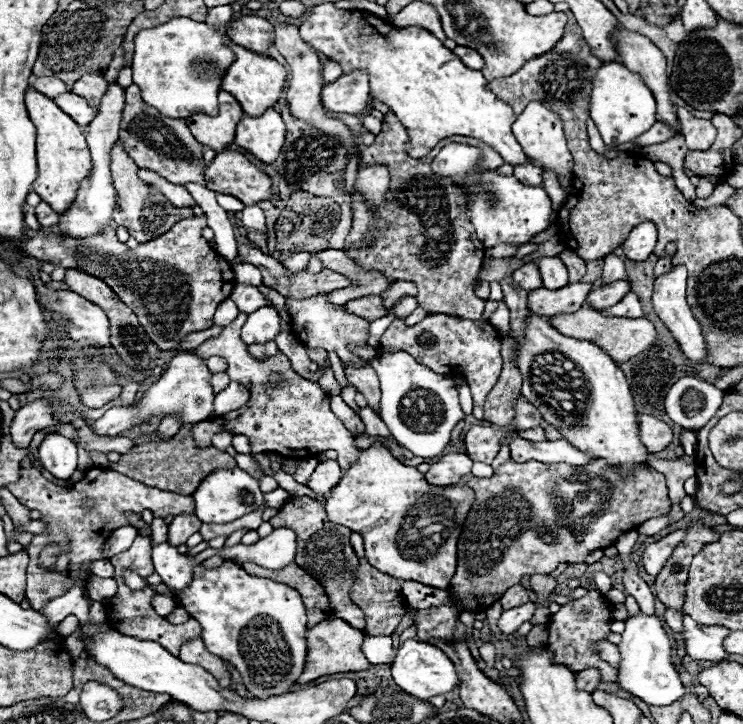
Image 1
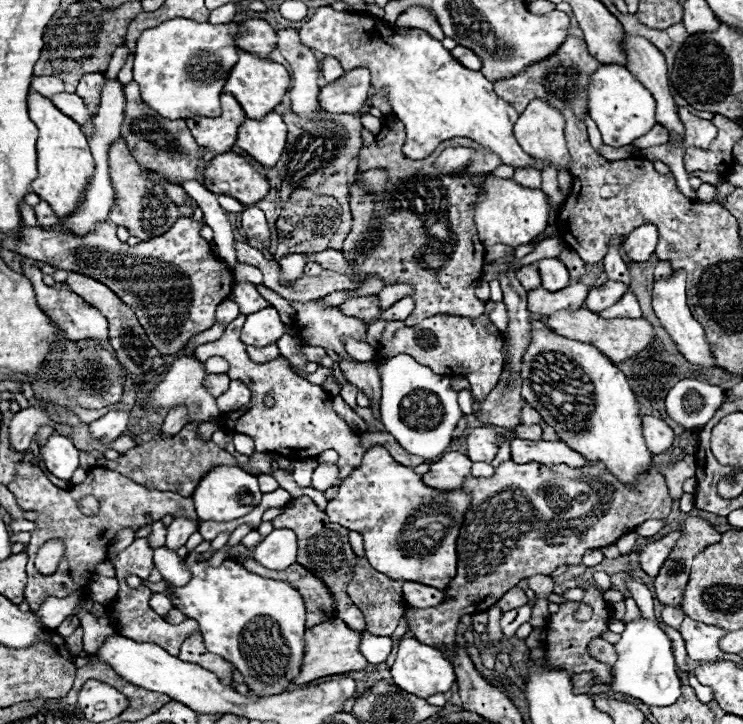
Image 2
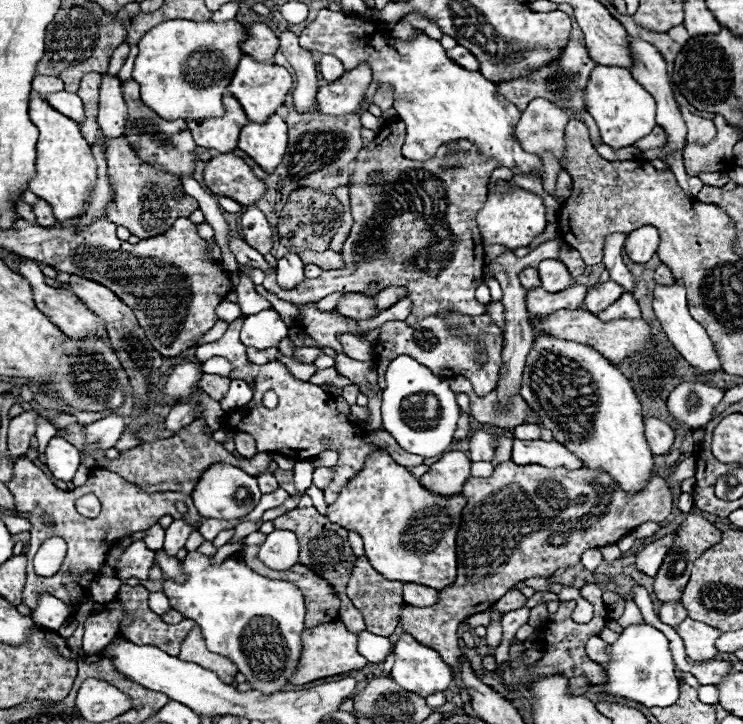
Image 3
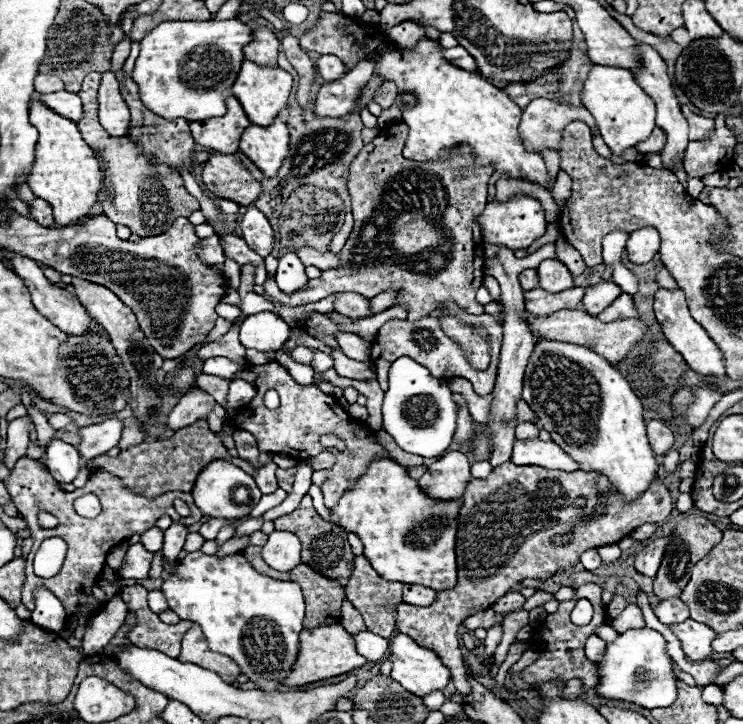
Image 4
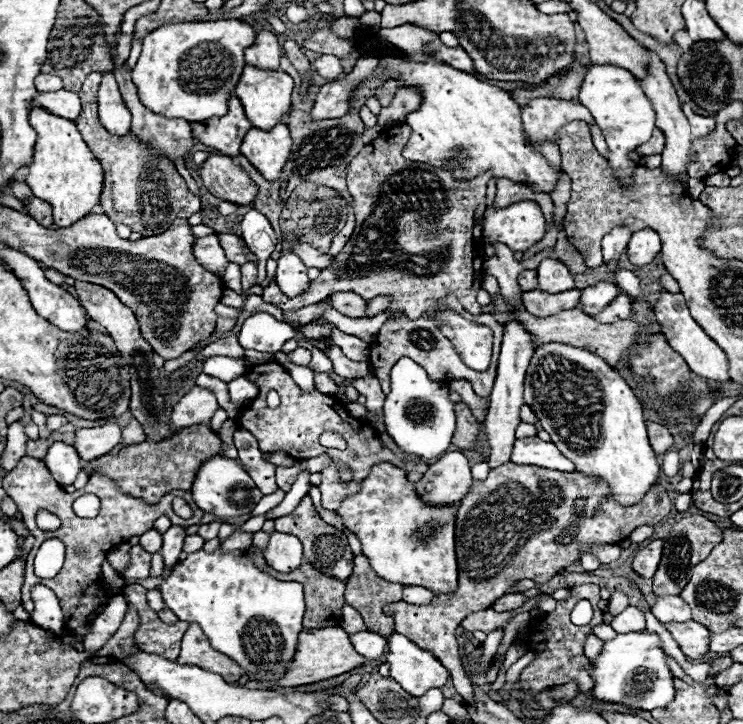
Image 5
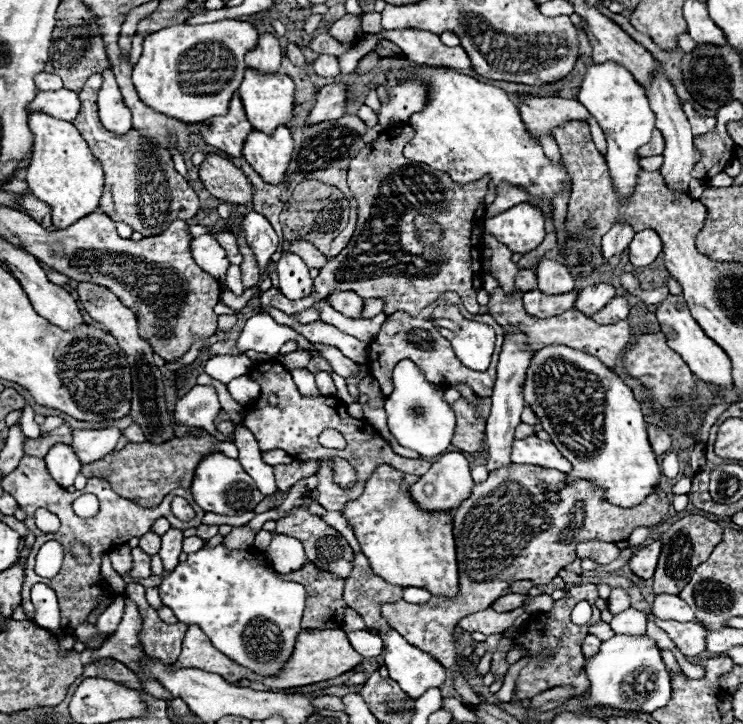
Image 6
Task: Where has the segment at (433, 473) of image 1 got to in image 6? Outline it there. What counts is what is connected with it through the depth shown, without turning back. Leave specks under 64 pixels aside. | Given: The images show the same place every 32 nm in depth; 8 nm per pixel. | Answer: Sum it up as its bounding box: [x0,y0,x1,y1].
[412,452,472,510]

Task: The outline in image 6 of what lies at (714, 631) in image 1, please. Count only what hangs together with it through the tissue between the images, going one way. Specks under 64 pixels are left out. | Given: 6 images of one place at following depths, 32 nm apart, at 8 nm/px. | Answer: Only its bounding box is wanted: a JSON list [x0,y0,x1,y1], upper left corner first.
[654,618,708,658]

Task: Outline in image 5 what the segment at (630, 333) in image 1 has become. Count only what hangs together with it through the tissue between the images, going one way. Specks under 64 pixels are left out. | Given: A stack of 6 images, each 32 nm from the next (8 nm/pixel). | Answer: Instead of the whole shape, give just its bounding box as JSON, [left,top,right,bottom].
[516,308,642,366]

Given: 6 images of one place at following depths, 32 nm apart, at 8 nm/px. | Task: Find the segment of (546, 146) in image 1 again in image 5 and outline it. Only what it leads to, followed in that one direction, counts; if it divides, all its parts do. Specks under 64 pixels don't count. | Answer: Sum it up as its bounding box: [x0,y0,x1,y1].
[522,98,592,146]

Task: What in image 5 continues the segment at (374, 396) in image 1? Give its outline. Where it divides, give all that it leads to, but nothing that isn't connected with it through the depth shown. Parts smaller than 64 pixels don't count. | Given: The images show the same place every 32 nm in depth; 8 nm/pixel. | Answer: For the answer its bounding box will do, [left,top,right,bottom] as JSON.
[326,346,374,378]

